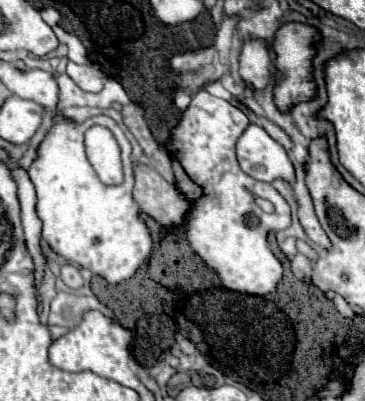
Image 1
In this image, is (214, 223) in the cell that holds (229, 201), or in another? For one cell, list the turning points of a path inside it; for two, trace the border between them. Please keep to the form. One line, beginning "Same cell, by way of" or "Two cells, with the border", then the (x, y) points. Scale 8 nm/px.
Same cell, by way of (225, 215)

